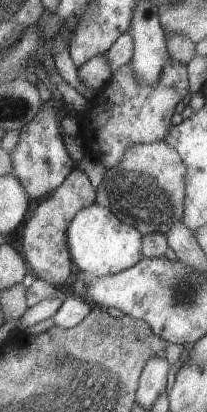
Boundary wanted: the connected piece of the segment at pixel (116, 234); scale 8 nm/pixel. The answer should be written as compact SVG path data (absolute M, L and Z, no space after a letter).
M100 204L85 208L69 230L69 241L78 269L107 277L140 264L145 256L145 235L137 226L125 223L110 208Z

